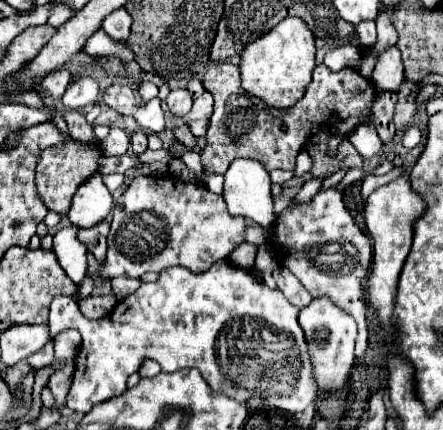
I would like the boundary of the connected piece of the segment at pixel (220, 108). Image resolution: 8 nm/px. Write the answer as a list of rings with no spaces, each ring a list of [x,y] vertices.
[[[227,61],[211,65],[203,75],[205,89],[215,97],[215,111],[209,119],[209,129],[205,135],[207,145],[201,153],[201,161],[203,161],[205,171],[213,171],[213,173],[221,173],[221,175],[227,171],[227,167],[231,165],[231,161],[235,157],[257,159],[265,165],[267,171],[271,171],[271,169],[295,169],[297,155],[321,133],[327,133],[329,137],[345,139],[345,137],[349,137],[349,133],[355,127],[367,123],[371,119],[373,101],[377,99],[377,89],[375,89],[373,81],[363,77],[359,71],[349,69],[349,67],[335,73],[327,65],[317,65],[313,71],[313,81],[307,85],[305,97],[289,109],[271,109],[271,107],[265,107],[263,103],[259,103],[259,107],[255,107],[257,97],[253,97],[249,93],[235,93],[235,79],[241,79],[239,67],[233,63],[227,63]]]

